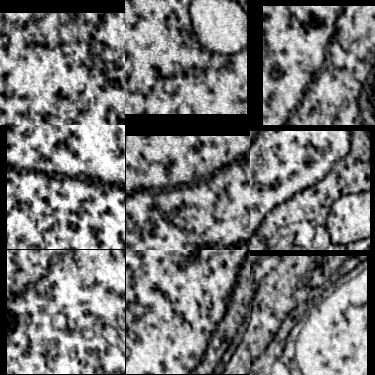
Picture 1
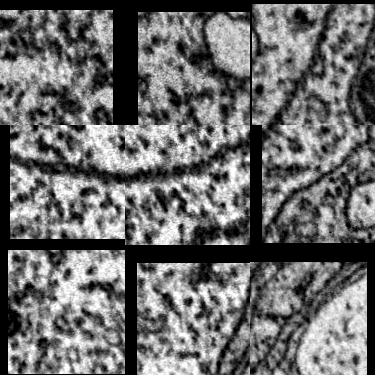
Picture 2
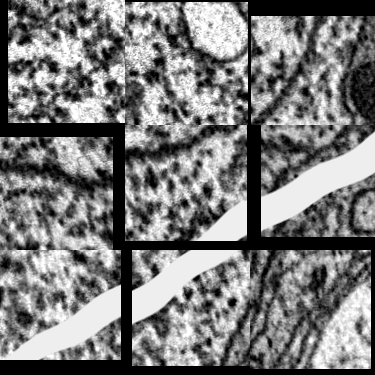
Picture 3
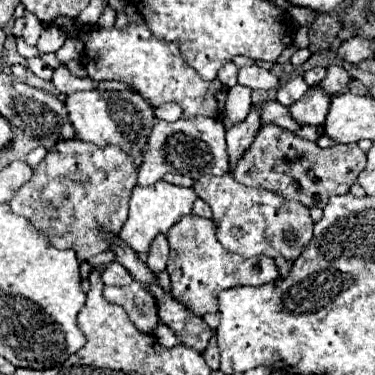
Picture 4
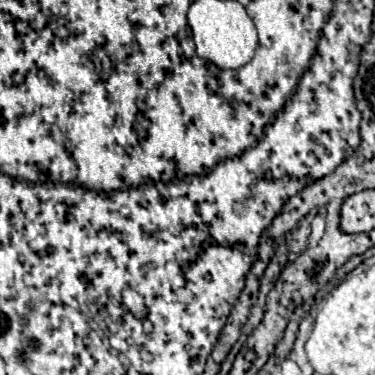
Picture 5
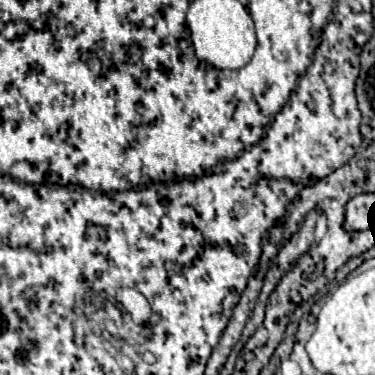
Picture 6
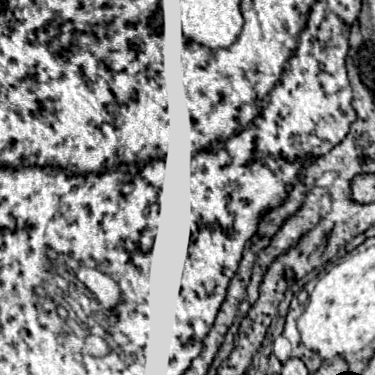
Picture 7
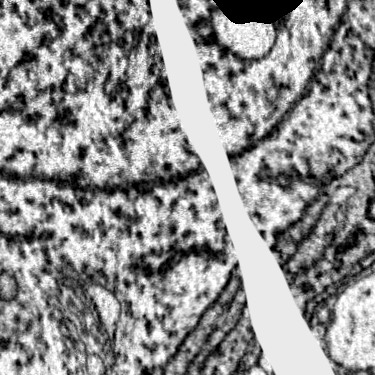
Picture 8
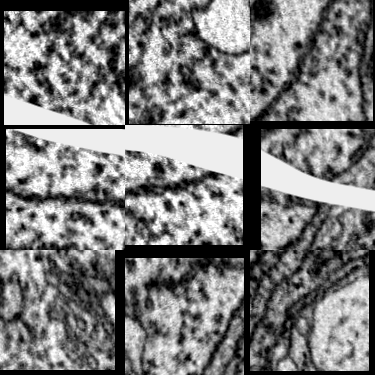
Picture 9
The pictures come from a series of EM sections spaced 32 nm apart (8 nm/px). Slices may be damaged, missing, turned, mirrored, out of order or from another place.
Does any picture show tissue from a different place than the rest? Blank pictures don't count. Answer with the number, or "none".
4

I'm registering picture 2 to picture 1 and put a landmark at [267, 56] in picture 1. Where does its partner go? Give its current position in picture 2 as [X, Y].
[256, 54]

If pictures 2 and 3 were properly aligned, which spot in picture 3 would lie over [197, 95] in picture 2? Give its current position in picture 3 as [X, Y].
[174, 72]

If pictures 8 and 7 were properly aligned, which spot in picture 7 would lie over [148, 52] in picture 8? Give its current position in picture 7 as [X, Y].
[125, 36]

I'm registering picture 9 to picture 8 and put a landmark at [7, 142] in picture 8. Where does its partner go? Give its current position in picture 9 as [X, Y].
[21, 169]

